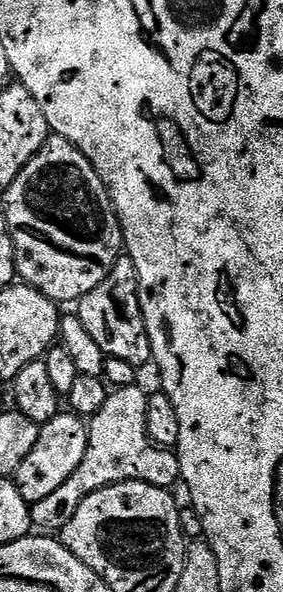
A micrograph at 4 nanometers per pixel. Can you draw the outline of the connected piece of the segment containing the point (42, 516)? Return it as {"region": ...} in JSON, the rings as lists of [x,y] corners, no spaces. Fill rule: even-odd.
{"region":[[[119,386],[119,391],[111,390],[106,396],[104,405],[100,408],[100,413],[96,413],[94,418],[88,423],[88,449],[84,449],[84,461],[80,461],[80,466],[77,467],[76,473],[72,473],[72,477],[68,477],[68,481],[64,481],[64,485],[60,485],[60,489],[56,489],[56,493],[51,493],[49,497],[44,497],[44,501],[36,501],[30,504],[30,522],[39,532],[42,533],[61,533],[64,525],[68,525],[68,521],[72,521],[72,517],[76,513],[76,509],[80,509],[80,505],[84,501],[84,497],[88,497],[92,493],[96,493],[105,487],[113,487],[115,483],[129,483],[137,481],[139,483],[151,483],[153,487],[164,487],[167,489],[173,488],[173,483],[176,484],[180,479],[180,472],[178,470],[178,456],[173,450],[159,449],[155,444],[151,443],[149,435],[146,432],[146,414],[148,413],[148,395],[147,392],[142,392],[138,387],[122,387]]]}

